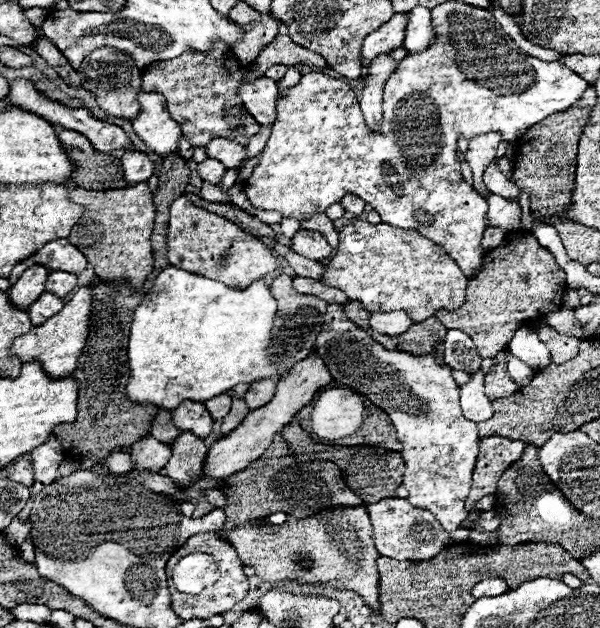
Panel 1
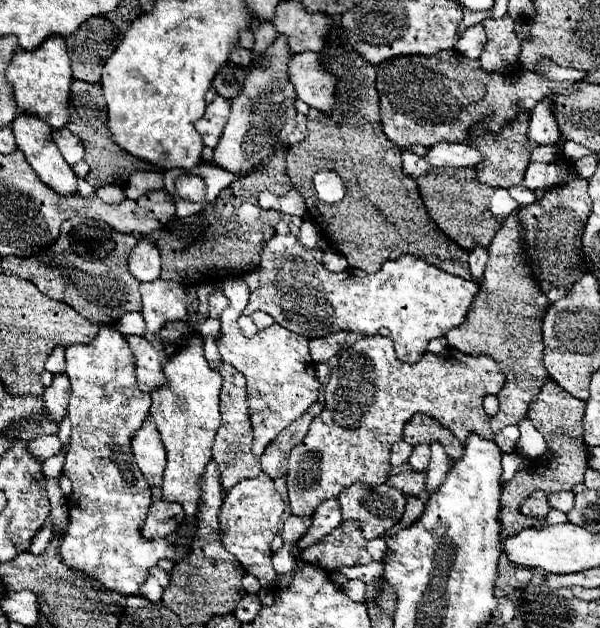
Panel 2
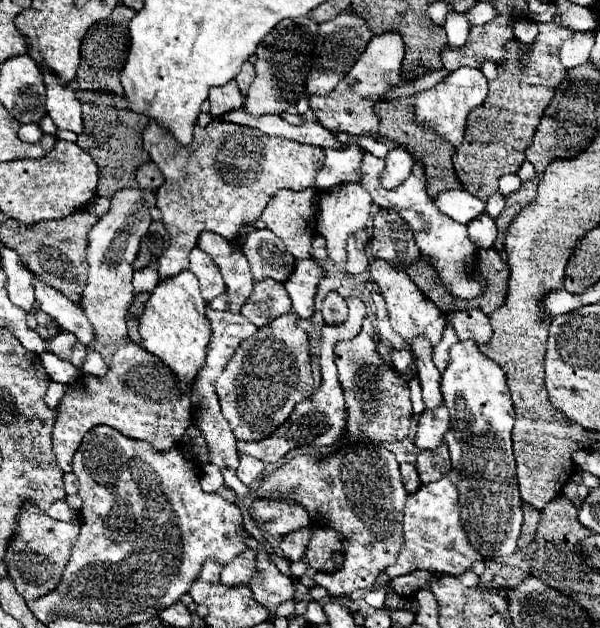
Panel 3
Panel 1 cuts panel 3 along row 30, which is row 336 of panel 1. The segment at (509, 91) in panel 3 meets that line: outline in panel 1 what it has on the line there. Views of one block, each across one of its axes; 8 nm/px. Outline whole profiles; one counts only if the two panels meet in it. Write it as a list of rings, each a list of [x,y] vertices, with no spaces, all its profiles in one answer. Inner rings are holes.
[[[546,324],[538,328],[538,336],[550,348],[554,364],[564,364],[578,354],[578,344],[580,344],[578,338],[572,338],[568,334],[558,334],[554,328]]]

